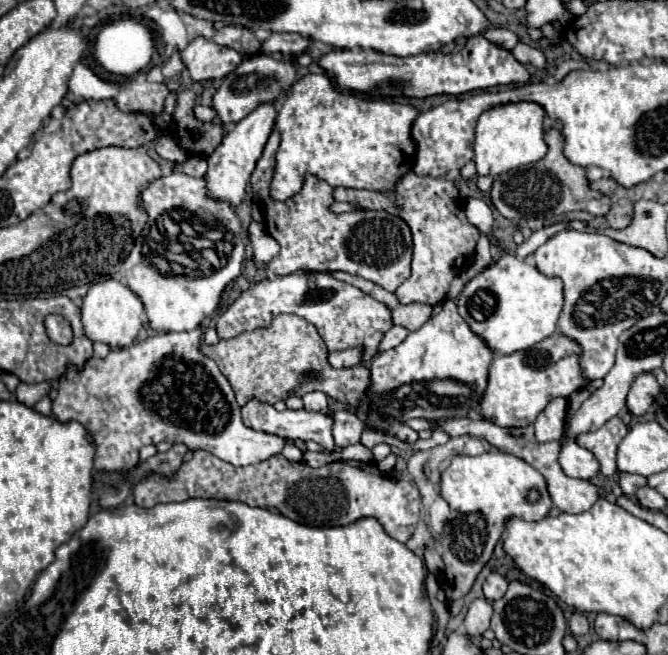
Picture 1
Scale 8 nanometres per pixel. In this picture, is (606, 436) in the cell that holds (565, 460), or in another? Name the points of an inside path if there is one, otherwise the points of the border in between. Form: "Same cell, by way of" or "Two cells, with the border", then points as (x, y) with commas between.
Two cells, with the border (575, 440), (577, 441), (578, 446), (586, 448), (586, 450), (592, 452), (592, 454), (594, 454), (594, 456), (598, 459), (599, 474)

